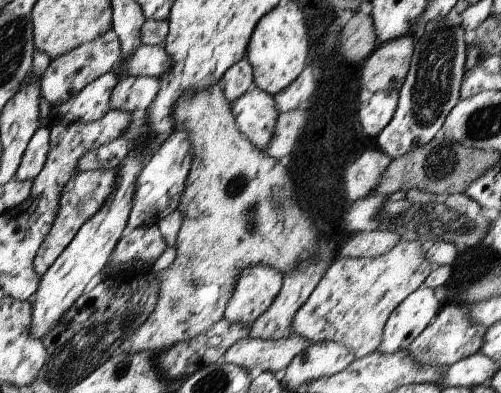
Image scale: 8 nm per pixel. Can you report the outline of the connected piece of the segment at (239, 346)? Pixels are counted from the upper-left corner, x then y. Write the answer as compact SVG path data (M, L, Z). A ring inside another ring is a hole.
M294 333L282 340L260 340L260 338L240 338L223 354L222 360L251 370L259 367L263 371L284 370L294 356L302 354L311 342Z

